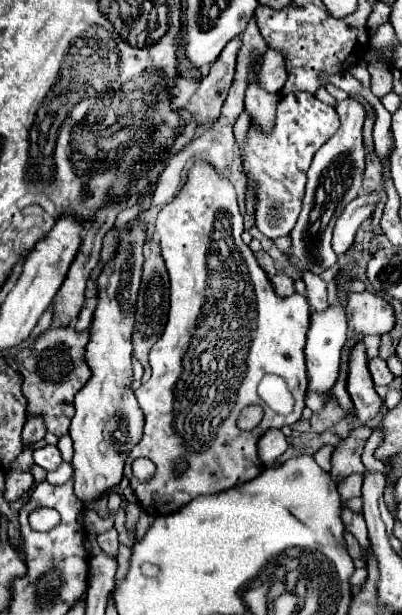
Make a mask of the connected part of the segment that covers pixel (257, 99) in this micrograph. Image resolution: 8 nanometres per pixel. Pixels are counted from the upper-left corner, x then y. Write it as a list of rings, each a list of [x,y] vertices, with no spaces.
[[[252,75],[250,87],[246,91],[246,113],[250,115],[250,121],[260,127],[260,131],[268,133],[272,131],[272,123],[274,123],[274,115],[276,115],[276,107],[282,99],[280,93],[266,93],[264,89],[260,91],[260,87],[256,87],[256,75]]]

